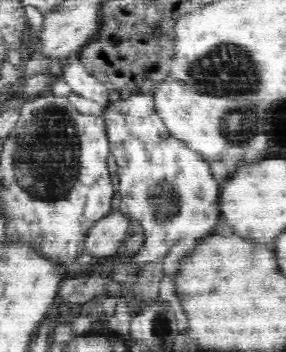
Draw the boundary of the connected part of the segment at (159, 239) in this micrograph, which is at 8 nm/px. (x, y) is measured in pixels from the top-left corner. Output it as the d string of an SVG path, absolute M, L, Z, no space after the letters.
M132 92L124 100L120 97L109 101L103 109L100 117L104 119L109 149L117 164L122 206L127 207L127 216L143 228L143 246L132 259L137 268L144 267L146 263L161 262L178 240L192 243L214 234L214 228L223 220L221 183L212 177L210 162L202 154L170 134L163 118L157 113L154 92Z

